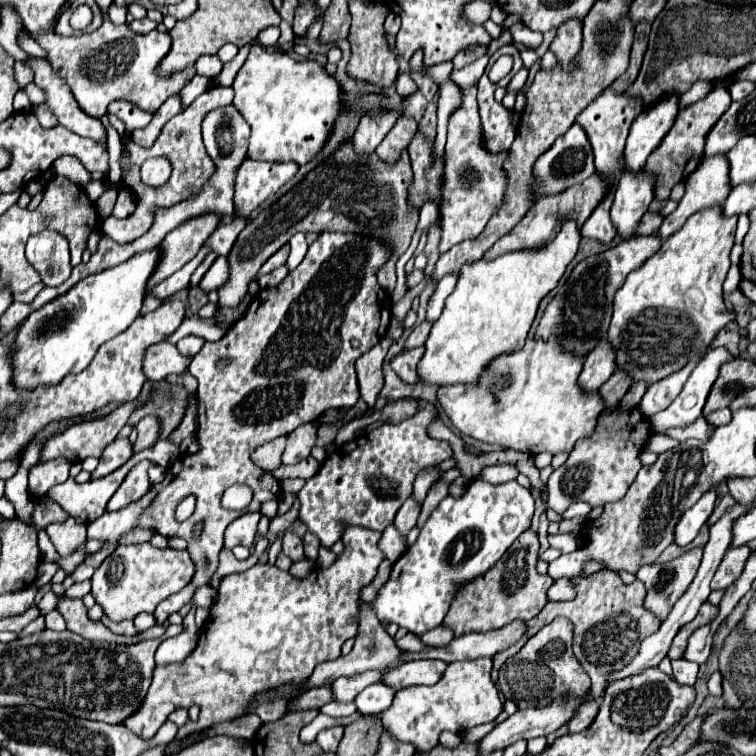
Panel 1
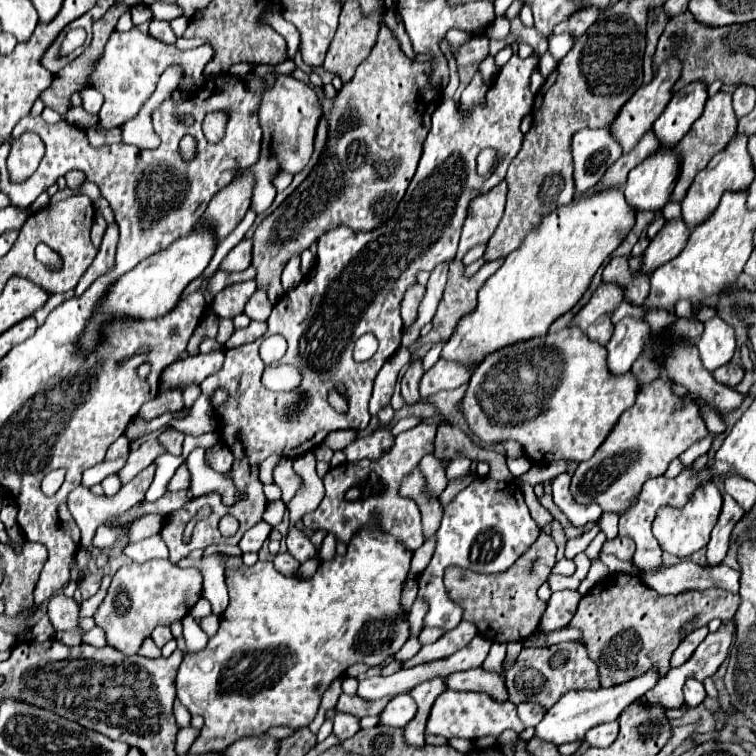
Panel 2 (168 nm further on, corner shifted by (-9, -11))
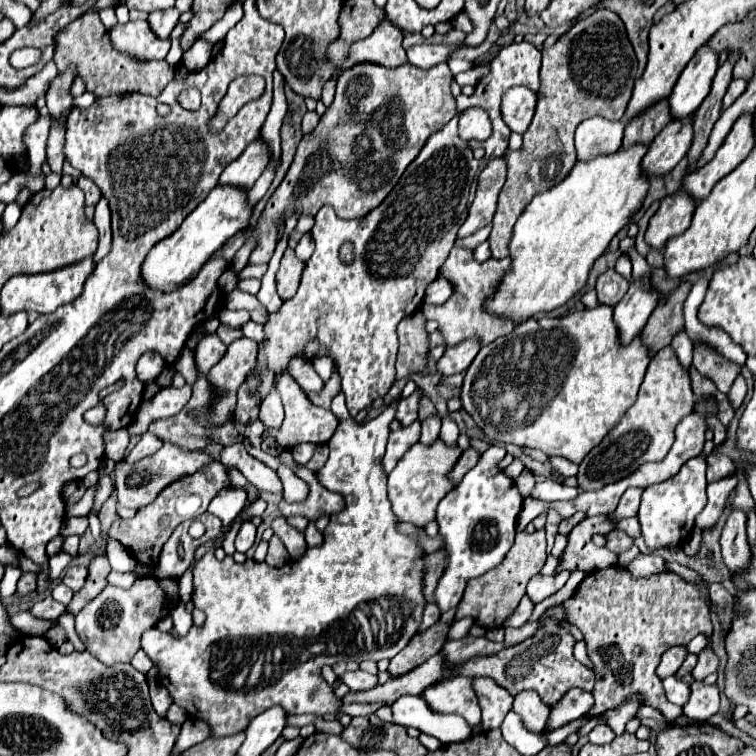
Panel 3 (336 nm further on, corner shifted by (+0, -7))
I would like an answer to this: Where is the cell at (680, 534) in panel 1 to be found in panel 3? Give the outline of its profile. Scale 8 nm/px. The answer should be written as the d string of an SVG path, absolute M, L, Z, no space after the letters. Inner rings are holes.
M693 457L679 469L677 475L673 475L673 479L651 485L643 491L637 517L641 521L641 533L649 551L669 545L681 545L689 537L689 533L695 527L695 517L701 513L701 509L707 503L705 469L707 461L703 457Z

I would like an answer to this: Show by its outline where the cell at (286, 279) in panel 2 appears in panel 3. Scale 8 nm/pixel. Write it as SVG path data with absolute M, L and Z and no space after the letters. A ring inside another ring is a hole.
M287 249L283 259L281 259L281 267L279 267L277 275L275 275L277 293L279 293L281 299L289 299L289 297L295 295L303 269L305 269L305 265L295 257L295 251Z

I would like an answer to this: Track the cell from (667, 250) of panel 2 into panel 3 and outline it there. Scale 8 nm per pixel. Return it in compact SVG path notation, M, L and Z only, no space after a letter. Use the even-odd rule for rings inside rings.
M677 191L675 195L661 199L661 207L651 217L645 233L647 245L657 251L663 249L671 237L681 235L689 227L693 211L695 203L683 191Z

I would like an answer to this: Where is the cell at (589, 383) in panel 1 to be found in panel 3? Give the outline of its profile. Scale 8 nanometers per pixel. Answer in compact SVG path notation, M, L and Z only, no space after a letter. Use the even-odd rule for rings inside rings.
M637 281L631 283L627 295L615 305L613 313L621 345L629 345L643 331L649 315L657 307L657 297L657 289L643 289Z

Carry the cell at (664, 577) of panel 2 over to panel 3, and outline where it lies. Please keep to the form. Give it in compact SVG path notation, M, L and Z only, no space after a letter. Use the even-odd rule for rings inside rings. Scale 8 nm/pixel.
M641 553L627 569L633 575L633 579L647 579L655 573L667 573L669 571L665 559L655 555L655 553L647 553L647 555Z

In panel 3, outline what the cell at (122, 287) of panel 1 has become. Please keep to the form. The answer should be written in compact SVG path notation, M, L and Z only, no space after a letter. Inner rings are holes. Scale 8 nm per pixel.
M215 187L205 201L201 201L181 223L181 227L159 241L145 257L141 265L141 283L147 289L155 291L175 291L179 283L197 277L201 267L207 263L207 259L223 247L223 243L235 235L239 229L245 229L249 225L251 207L247 205L247 193L241 193L233 187Z

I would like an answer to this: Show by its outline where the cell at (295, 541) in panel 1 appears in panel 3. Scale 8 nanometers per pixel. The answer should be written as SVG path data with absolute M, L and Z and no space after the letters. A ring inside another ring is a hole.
M277 517L273 523L271 523L271 529L275 531L275 535L283 541L283 545L287 547L291 559L301 559L307 551L307 541L303 537L303 533L299 533L295 527L291 527L287 523L285 517Z

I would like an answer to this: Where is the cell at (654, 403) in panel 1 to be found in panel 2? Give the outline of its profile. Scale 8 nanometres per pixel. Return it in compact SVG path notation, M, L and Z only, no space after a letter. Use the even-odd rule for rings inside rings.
M712 317L704 321L704 333L698 339L700 359L704 359L704 367L708 371L714 371L726 363L736 353L736 333L734 327L730 327L720 317Z

